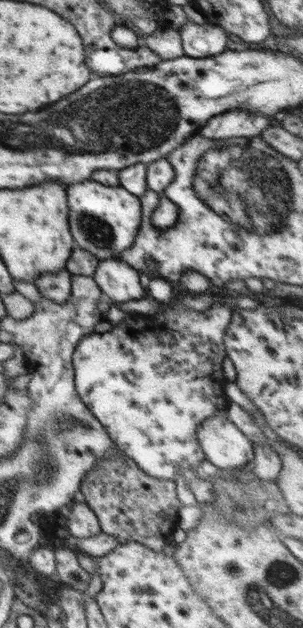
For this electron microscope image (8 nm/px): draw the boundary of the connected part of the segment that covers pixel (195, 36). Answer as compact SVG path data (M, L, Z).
M208 21L202 25L186 22L179 29L183 51L188 57L210 57L226 52L229 40L224 29Z

